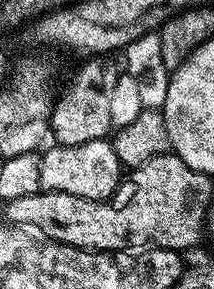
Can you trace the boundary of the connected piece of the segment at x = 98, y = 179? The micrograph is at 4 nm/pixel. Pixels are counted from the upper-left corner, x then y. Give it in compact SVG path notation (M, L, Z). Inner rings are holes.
M100 138L87 144L62 146L53 144L49 151L41 154L39 180L42 191L63 192L71 196L79 196L83 200L106 202L121 184L123 167L119 156L115 156L112 141Z

